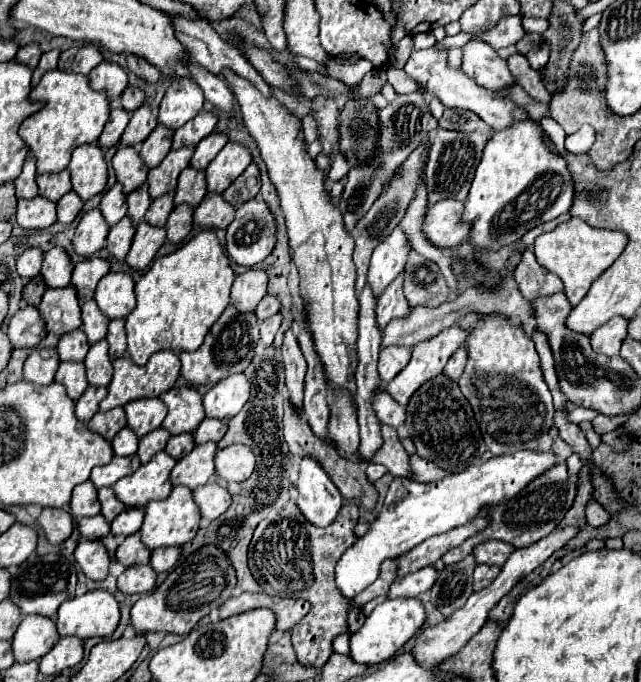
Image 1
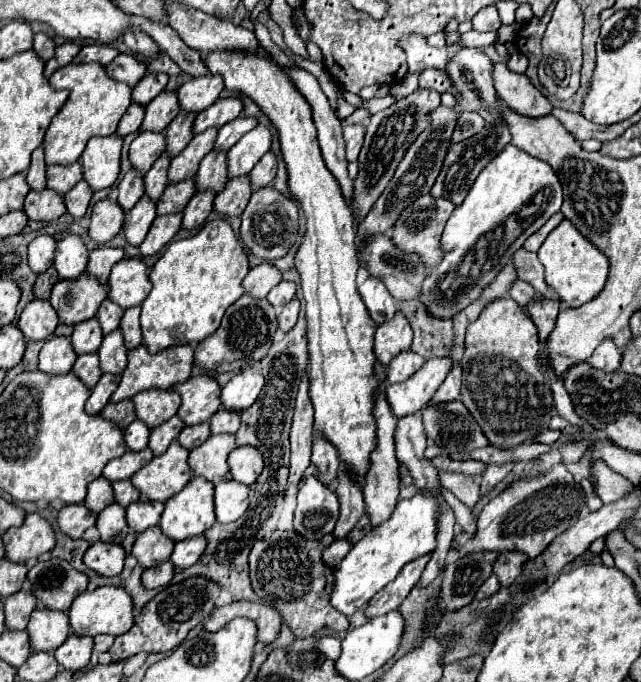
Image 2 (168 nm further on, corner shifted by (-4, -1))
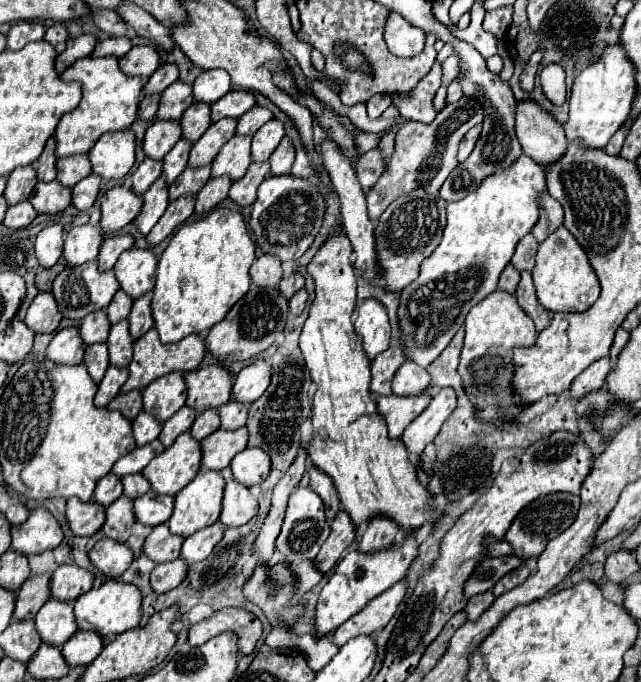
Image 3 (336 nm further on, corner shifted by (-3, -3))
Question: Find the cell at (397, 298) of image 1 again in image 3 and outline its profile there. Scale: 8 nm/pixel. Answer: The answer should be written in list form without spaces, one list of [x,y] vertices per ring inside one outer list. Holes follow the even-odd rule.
[[[389,347],[371,363],[371,385],[369,391],[375,395],[391,395],[391,381],[395,371],[405,363],[399,347]]]

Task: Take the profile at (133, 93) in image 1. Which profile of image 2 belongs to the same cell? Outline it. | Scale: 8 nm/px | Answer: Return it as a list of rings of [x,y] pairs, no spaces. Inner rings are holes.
[[[164,73],[142,77],[142,81],[132,89],[132,101],[138,105],[148,105],[156,95],[164,91],[166,81],[168,81],[168,75]]]

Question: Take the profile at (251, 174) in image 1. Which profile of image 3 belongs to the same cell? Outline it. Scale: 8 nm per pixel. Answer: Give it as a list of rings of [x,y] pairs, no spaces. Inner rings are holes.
[[[285,137],[279,143],[279,147],[275,149],[275,153],[269,157],[271,175],[285,175],[285,173],[289,173],[293,161],[295,161],[295,147],[293,147],[291,139]]]

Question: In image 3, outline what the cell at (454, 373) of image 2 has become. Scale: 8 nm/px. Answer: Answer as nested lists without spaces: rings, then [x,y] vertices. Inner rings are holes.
[[[451,387],[439,389],[439,393],[435,397],[431,397],[429,407],[403,431],[401,441],[407,447],[407,451],[421,455],[425,445],[435,439],[441,425],[453,413],[455,405],[457,405],[455,391]]]

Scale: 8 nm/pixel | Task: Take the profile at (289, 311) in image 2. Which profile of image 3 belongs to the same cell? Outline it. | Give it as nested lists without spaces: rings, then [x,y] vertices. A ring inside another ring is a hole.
[[[303,287],[301,291],[297,291],[297,293],[291,297],[291,301],[289,301],[289,309],[291,309],[295,315],[301,315],[303,309],[305,309],[307,297],[309,297],[309,293],[307,293],[307,289]]]

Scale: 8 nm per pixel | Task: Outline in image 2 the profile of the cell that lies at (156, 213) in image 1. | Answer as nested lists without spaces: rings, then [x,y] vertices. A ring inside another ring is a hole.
[[[192,179],[180,181],[176,185],[168,185],[166,191],[162,193],[160,201],[156,203],[156,213],[158,215],[180,213],[186,207],[186,203],[190,201],[190,197],[194,193],[196,193],[196,187],[194,187],[194,181]]]

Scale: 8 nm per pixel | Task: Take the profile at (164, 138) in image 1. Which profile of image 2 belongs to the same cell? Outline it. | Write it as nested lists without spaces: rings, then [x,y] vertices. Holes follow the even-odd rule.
[[[180,111],[172,123],[162,131],[164,137],[166,137],[166,149],[164,153],[168,153],[170,157],[176,157],[188,143],[190,139],[194,137],[192,135],[192,121],[194,121],[194,113],[184,113]]]

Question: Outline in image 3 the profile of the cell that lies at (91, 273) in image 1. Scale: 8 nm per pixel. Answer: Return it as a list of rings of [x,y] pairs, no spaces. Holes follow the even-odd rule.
[[[109,235],[105,241],[103,241],[103,247],[101,247],[101,253],[97,257],[99,261],[99,269],[101,271],[109,271],[113,269],[117,257],[125,251],[125,249],[131,249],[133,247],[133,235]]]

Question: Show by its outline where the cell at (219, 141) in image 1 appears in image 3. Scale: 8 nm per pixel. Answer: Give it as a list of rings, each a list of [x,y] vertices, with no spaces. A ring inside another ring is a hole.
[[[255,105],[255,107],[249,109],[243,117],[239,117],[237,133],[235,133],[235,135],[253,135],[253,133],[255,133],[261,125],[265,125],[271,117],[273,117],[273,113],[271,113],[267,107]]]

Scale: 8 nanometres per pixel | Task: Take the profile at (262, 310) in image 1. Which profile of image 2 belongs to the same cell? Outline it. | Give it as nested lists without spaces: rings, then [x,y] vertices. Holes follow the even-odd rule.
[[[280,281],[280,283],[268,293],[268,301],[270,301],[272,307],[280,307],[280,305],[292,301],[294,293],[296,293],[296,285],[294,285],[294,283]]]

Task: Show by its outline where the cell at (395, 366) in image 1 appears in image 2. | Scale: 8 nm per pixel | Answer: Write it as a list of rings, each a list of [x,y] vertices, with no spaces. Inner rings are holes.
[[[406,349],[404,353],[398,353],[386,369],[386,379],[388,383],[400,383],[406,381],[412,373],[416,373],[420,369],[420,365],[424,363],[424,357],[414,353],[412,349]]]

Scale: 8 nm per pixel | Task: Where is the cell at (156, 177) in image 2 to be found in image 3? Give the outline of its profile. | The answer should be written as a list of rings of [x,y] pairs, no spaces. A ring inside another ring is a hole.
[[[181,139],[163,159],[163,177],[167,179],[167,183],[173,183],[179,173],[187,167],[187,159],[189,159],[189,151],[191,151],[191,141],[187,139]]]

